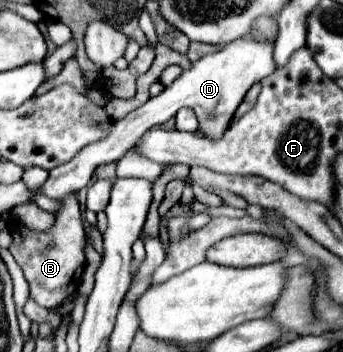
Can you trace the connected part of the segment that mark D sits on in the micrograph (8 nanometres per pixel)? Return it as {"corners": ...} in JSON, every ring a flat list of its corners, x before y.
{"corners":[[239,38,239,40,223,46,219,52,203,56,201,60,193,62,191,68,185,70,175,80,175,84,167,86,159,96,149,98,143,106,139,106,127,118,113,122,107,136,103,136,101,140,97,140,93,144,87,144,83,150,79,150,73,156,73,160,53,168,43,186,43,194,59,200,65,194,77,192,79,188,87,186,91,180,91,174,95,172,95,168,99,164,119,160,127,150,131,150,137,144,137,140,139,140,139,136,143,136,143,132,167,122,183,107,195,110,197,120,199,120,199,130,207,138,219,140,225,134,225,130,229,128,229,124,235,116,235,110,241,104,247,90,255,82,261,82,265,76,269,76,273,70,275,70,273,44,259,44,257,40,251,40,251,38]]}

